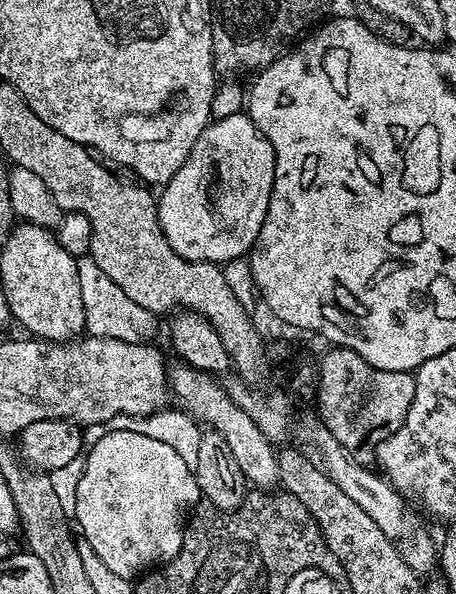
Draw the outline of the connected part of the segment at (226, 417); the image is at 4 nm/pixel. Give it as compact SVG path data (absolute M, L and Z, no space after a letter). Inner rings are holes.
M191 366L173 367L170 372L170 392L173 397L180 399L179 407L187 412L193 420L201 425L207 426L211 431L219 432L222 438L226 438L226 446L230 446L230 454L234 454L234 458L238 458L238 466L242 466L242 474L249 485L255 486L260 490L271 489L271 484L275 485L279 481L278 462L276 461L278 452L271 442L266 438L266 434L262 434L262 430L258 430L258 426L254 426L254 422L248 414L238 407L233 400L228 397L223 383L215 384L213 377L207 372L199 372L197 368Z

